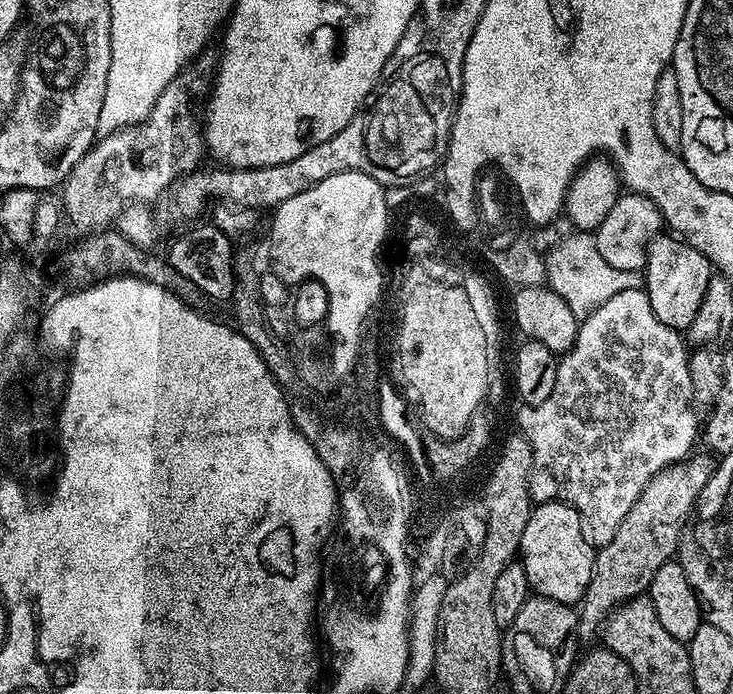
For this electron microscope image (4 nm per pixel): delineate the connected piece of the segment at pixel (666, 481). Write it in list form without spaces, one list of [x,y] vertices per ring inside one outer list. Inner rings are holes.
[[[689,455],[654,474],[654,478],[646,482],[642,494],[638,494],[638,502],[630,506],[630,514],[622,518],[622,526],[618,526],[614,538],[595,553],[592,577],[584,599],[578,605],[578,636],[581,641],[590,639],[595,632],[597,635],[613,610],[627,600],[645,595],[654,574],[677,555],[680,538],[714,467],[711,455],[696,455]]]

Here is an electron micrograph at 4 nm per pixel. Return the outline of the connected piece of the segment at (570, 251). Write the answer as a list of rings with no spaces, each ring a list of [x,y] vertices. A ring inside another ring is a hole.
[[[577,231],[574,235],[560,240],[544,257],[544,266],[548,279],[547,287],[552,287],[557,292],[559,299],[566,305],[577,318],[589,316],[602,302],[610,302],[614,294],[622,294],[622,290],[639,288],[642,284],[640,272],[630,270],[614,270],[610,262],[602,259],[598,254],[595,235],[587,231]]]

